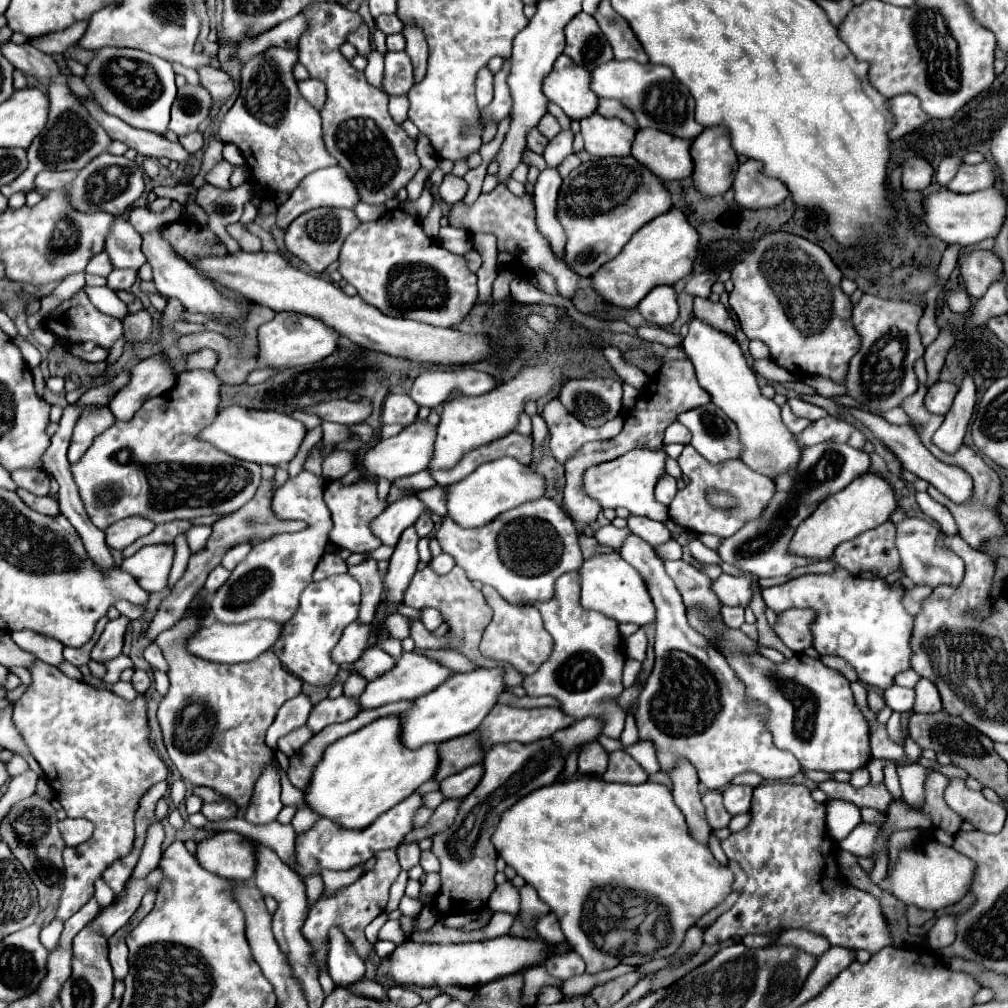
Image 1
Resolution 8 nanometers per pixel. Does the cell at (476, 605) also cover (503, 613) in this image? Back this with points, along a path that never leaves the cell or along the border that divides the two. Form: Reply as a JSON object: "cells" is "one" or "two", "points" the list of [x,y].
{"cells":"two","points":[[481,590],[488,605],[492,608],[493,617],[490,624],[484,629],[482,640],[479,644],[480,653],[484,657],[509,663],[511,669]]}

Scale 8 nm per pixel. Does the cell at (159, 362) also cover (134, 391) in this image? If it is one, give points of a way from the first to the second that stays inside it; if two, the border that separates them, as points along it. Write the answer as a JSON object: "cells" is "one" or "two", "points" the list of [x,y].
{"cells":"one","points":[[144,389]]}

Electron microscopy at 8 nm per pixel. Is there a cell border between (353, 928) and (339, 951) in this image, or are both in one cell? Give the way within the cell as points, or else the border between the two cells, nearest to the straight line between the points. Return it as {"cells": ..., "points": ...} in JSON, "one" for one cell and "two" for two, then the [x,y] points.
{"cells":"two","points":[[327,968],[329,932],[334,927],[340,928],[343,931],[346,939],[355,948],[356,953],[365,961]]}

